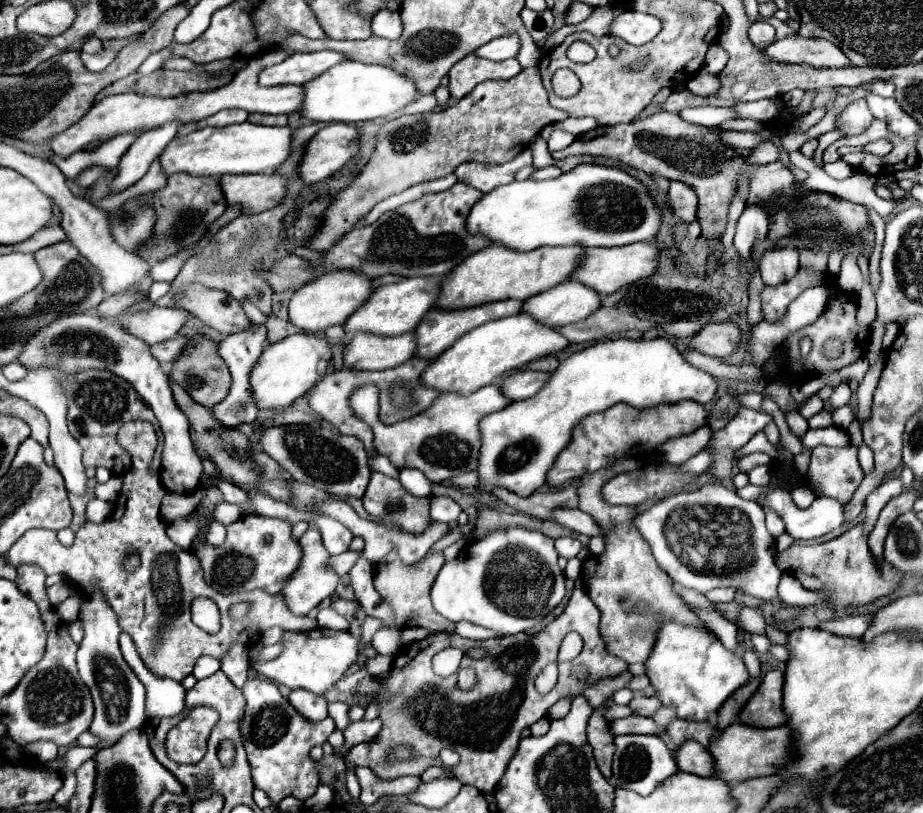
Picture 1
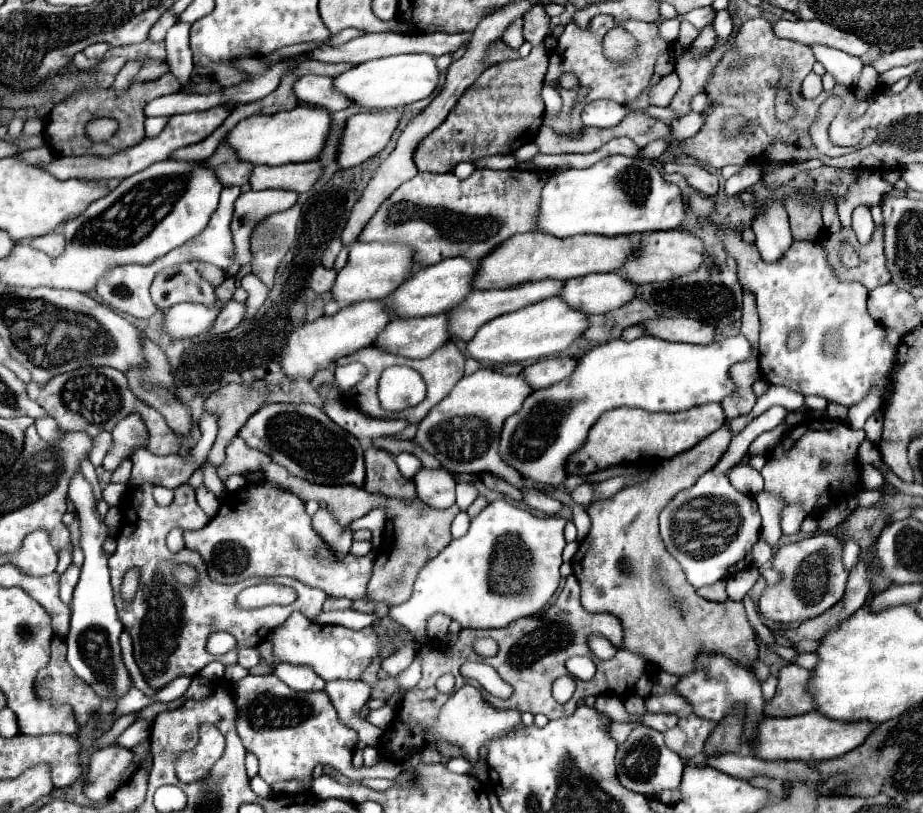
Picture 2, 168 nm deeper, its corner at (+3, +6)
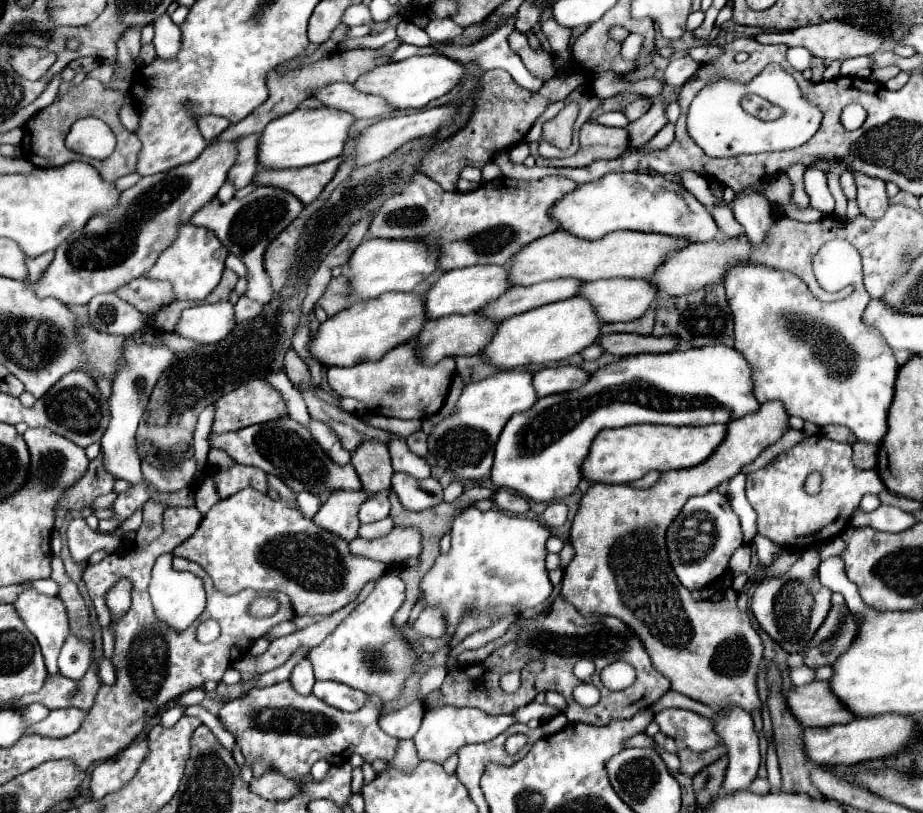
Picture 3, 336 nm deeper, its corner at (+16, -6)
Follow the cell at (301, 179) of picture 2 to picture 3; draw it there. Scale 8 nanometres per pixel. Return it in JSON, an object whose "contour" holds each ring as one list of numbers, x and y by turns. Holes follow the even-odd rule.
{"contour":[[340,157,324,161,320,165,312,167,300,167,300,169,288,169,288,171,260,171,254,175,252,183,256,187,278,187,284,189,296,199,300,199,304,205,312,203,324,185,334,177,336,167,340,165]]}

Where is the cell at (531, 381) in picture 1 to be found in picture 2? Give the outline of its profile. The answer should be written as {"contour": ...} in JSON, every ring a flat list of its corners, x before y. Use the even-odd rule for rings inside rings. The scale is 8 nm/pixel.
{"contour":[[551,357,525,367,523,373,533,389,545,389,549,385,567,379,575,371,575,367,577,367,577,359,573,357]]}

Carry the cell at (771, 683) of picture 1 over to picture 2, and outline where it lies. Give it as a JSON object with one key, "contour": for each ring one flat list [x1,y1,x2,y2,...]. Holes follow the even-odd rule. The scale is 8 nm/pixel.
{"contour":[[787,665,779,671,779,687,771,703,765,703,765,713,771,717,795,717,815,709,815,699,809,693,813,673,799,665]]}

